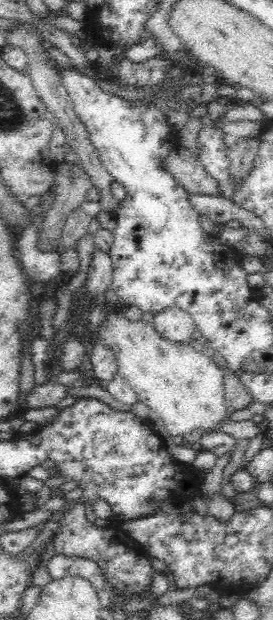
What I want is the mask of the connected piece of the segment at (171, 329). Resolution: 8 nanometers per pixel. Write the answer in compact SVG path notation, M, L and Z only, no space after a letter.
M171 307L154 315L152 320L161 337L180 343L193 343L196 324L189 313Z

